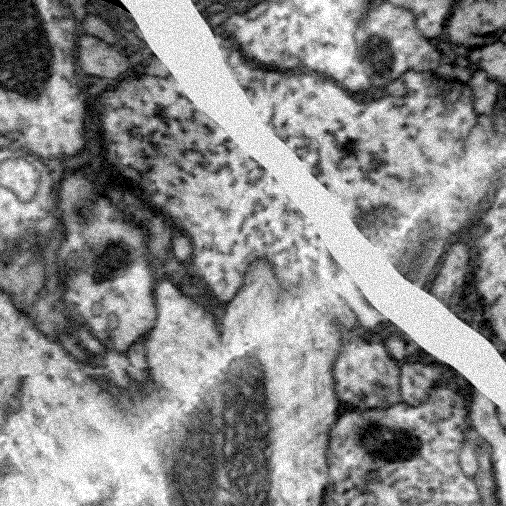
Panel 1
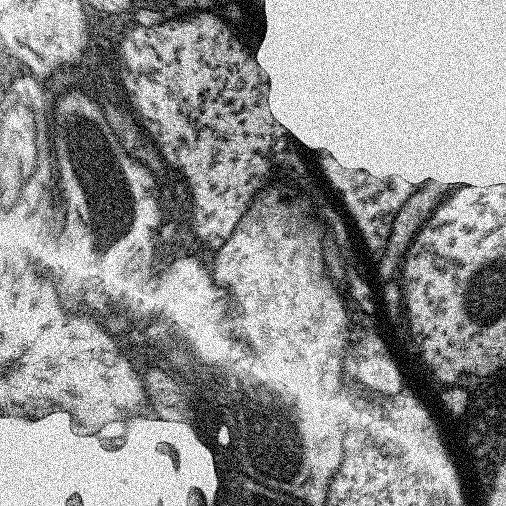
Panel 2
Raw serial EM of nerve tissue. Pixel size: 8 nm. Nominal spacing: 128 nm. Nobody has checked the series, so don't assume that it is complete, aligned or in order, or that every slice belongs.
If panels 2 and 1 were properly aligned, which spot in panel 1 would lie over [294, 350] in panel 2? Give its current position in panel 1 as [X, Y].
[295, 365]

